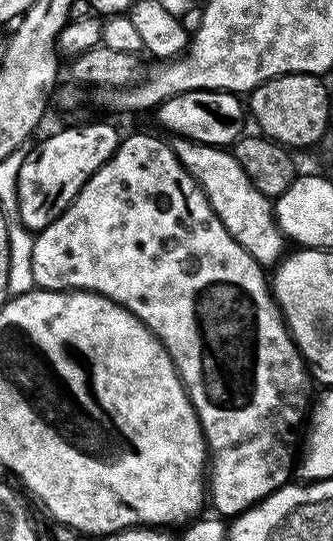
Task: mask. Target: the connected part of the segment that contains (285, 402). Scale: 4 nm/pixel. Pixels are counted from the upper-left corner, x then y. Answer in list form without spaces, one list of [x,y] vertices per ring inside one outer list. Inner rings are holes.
[[[130,134],[127,138],[125,135],[119,141],[114,155],[82,185],[68,209],[56,220],[52,220],[48,228],[34,234],[32,280],[35,287],[40,290],[87,290],[93,294],[103,294],[105,298],[111,298],[116,304],[135,314],[162,341],[162,346],[178,369],[182,386],[190,397],[190,403],[194,406],[196,416],[202,425],[209,458],[208,502],[219,510],[215,510],[219,515],[233,520],[291,481],[296,470],[296,455],[300,450],[298,425],[301,422],[303,425],[307,421],[308,411],[312,406],[312,394],[310,398],[312,375],[306,363],[302,361],[302,355],[299,354],[294,339],[290,337],[290,329],[286,327],[286,321],[278,311],[278,303],[274,300],[267,271],[229,234],[224,224],[214,214],[212,204],[206,198],[205,192],[189,171],[182,166],[169,141],[161,142],[150,134]]]

